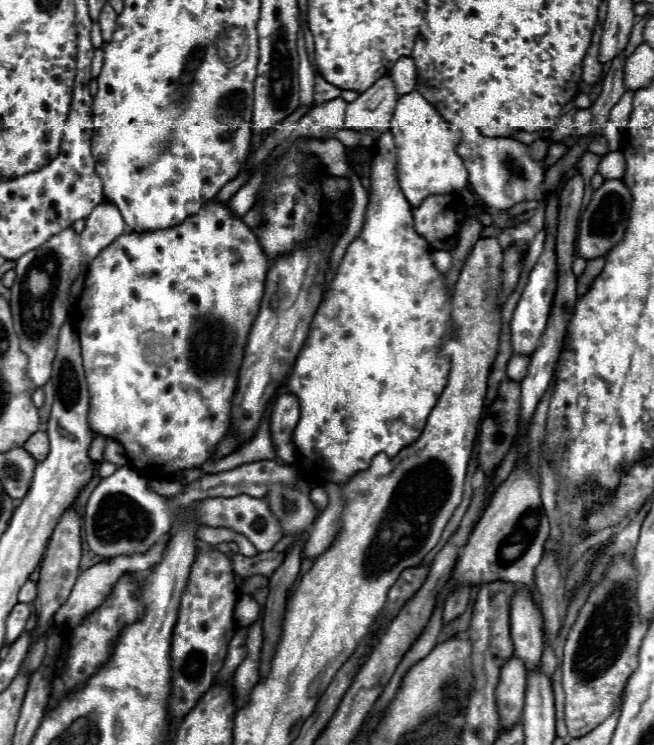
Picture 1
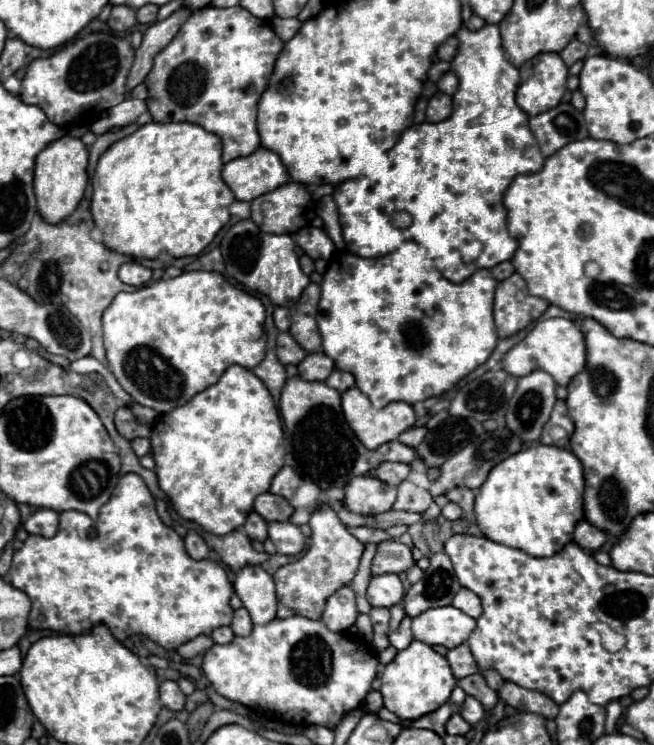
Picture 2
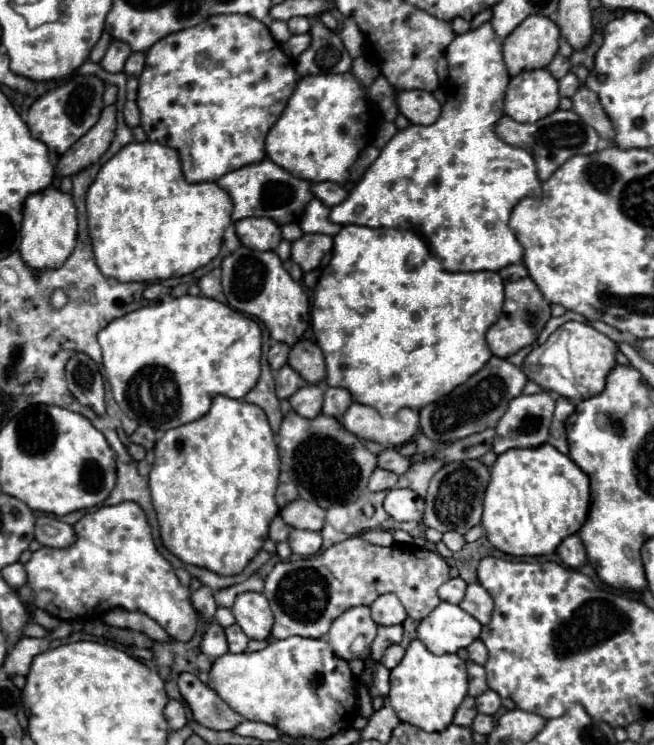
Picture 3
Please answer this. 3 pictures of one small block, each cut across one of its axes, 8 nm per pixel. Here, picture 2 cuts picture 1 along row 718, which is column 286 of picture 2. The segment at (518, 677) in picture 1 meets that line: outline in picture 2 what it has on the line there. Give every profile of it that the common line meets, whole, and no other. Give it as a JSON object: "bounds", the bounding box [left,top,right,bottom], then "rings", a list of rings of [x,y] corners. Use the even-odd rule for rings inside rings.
{"bounds":[254,492,294,522],"rings":[[[266,492],[266,494],[256,496],[254,512],[258,512],[266,522],[274,522],[274,520],[286,522],[286,520],[290,520],[294,508],[290,506],[290,502],[286,498],[280,498],[276,494]]]}

